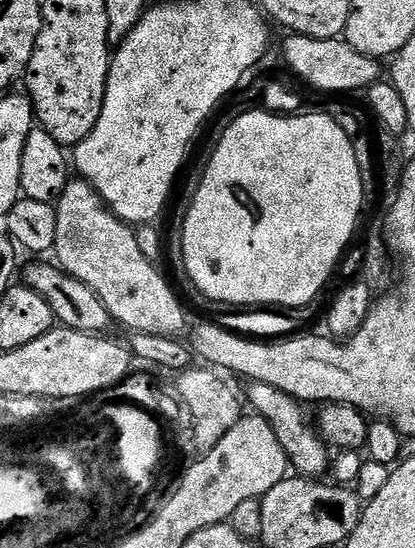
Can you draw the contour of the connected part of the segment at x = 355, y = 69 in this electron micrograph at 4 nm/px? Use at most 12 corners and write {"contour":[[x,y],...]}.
{"contour":[[343,37],[284,42],[284,62],[328,96],[367,91],[381,59]]}

